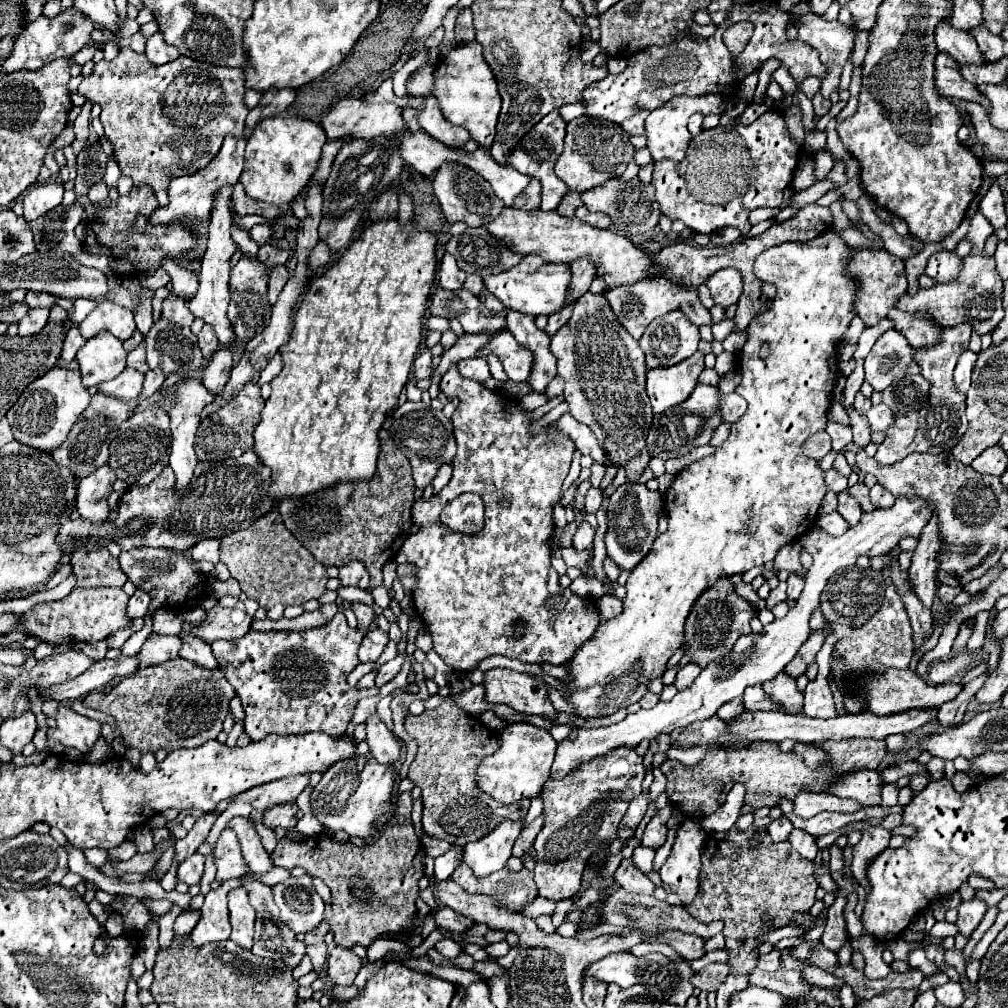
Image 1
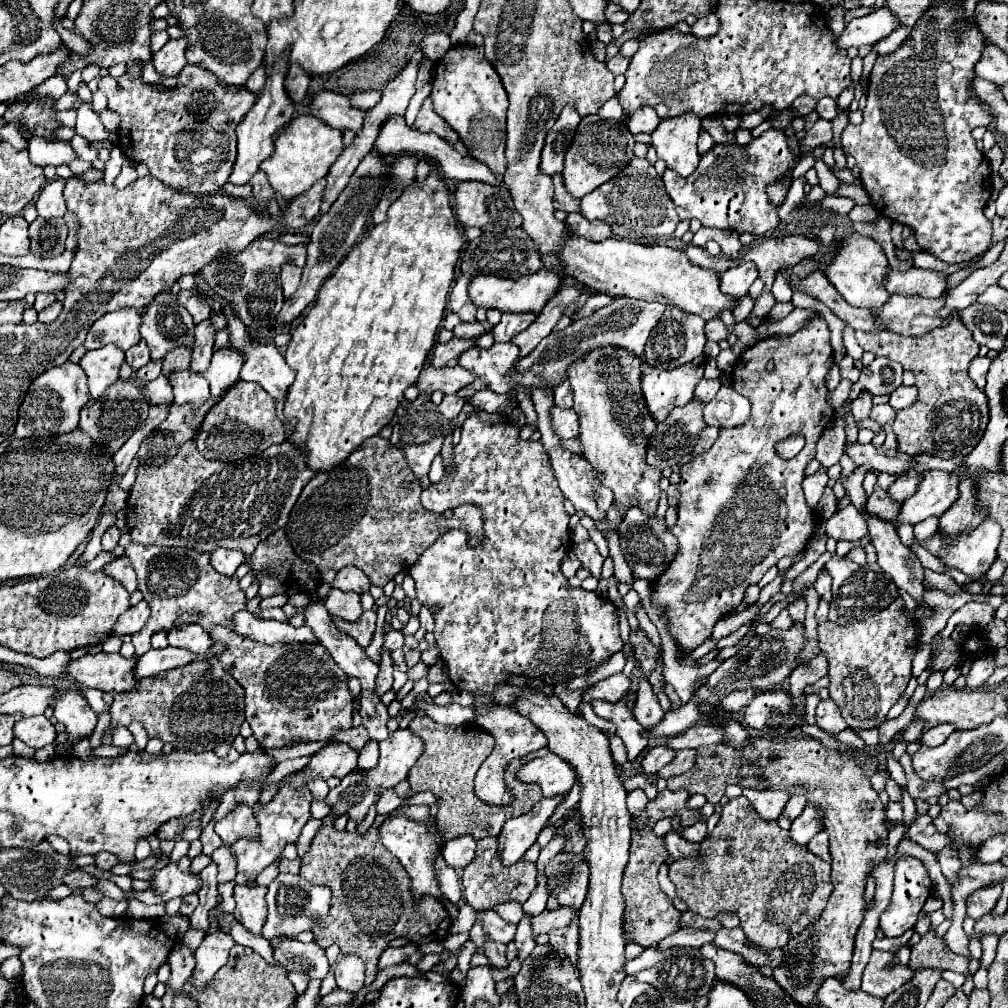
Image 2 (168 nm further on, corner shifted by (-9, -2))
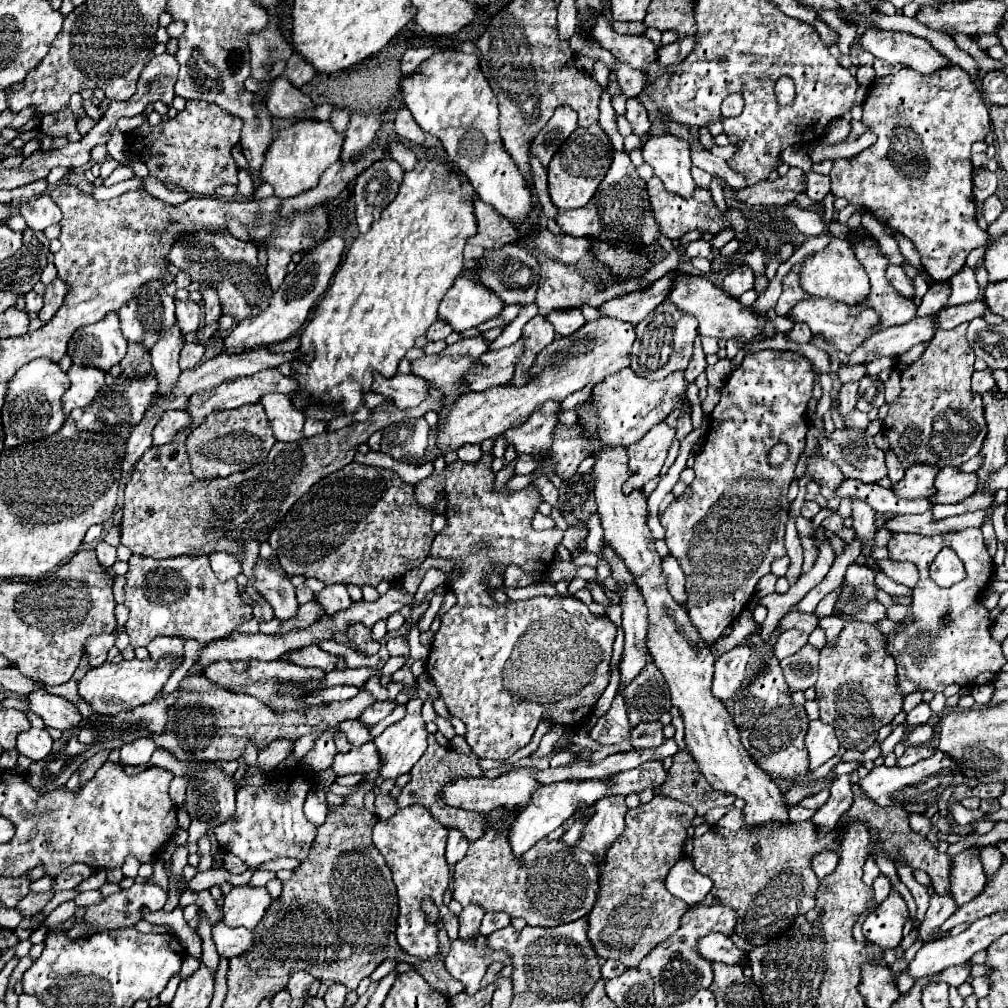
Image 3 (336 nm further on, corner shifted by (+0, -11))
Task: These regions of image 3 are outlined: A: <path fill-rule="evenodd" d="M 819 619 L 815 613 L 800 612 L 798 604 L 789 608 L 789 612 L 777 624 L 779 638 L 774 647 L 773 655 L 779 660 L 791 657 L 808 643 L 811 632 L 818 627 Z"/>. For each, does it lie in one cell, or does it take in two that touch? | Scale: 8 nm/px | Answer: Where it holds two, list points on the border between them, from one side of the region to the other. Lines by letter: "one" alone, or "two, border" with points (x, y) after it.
A: two, border (809, 634), (792, 628), (786, 629), (779, 635)

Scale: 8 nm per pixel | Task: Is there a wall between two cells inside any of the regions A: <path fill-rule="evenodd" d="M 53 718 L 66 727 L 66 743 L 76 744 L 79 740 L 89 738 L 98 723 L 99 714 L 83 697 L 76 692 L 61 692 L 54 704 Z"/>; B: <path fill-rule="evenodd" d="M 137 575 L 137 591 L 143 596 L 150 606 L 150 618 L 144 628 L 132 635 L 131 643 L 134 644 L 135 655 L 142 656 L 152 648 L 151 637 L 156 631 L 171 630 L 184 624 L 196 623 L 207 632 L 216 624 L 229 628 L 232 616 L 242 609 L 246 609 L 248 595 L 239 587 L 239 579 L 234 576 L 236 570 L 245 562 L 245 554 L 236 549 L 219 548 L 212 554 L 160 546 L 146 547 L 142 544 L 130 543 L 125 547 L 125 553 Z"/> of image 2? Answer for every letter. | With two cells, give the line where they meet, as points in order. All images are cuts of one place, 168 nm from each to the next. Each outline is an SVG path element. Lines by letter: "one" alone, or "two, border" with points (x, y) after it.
A: one
B: two, border (210, 554), (211, 564), (221, 574), (233, 576)

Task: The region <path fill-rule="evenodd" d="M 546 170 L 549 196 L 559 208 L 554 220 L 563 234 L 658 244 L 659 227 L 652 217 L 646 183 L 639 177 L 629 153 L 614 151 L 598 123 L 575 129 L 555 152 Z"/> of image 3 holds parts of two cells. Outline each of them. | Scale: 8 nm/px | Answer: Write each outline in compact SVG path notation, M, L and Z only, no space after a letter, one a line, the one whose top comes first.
M598 123L575 129L555 152L546 169L552 204L555 204L559 211L577 209L587 205L607 175L613 151L609 137Z
M613 151L607 175L587 205L560 210L554 219L563 234L574 237L592 237L607 241L634 241L648 245L658 244L659 227L652 217L646 183L639 177L629 153Z

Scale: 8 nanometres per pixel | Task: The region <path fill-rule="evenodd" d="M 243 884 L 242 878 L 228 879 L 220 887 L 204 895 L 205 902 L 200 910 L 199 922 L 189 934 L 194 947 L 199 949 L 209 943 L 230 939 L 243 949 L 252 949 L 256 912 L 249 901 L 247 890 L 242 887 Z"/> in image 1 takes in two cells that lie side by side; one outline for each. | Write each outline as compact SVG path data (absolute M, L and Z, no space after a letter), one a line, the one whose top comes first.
M232 878L215 890L205 894L205 902L200 910L200 919L189 934L197 949L209 943L218 943L230 939L232 927L229 922L227 894L232 889L242 887L242 878Z
M243 887L232 889L227 894L229 922L232 927L230 941L243 949L251 950L253 946L255 908L249 901L247 890Z

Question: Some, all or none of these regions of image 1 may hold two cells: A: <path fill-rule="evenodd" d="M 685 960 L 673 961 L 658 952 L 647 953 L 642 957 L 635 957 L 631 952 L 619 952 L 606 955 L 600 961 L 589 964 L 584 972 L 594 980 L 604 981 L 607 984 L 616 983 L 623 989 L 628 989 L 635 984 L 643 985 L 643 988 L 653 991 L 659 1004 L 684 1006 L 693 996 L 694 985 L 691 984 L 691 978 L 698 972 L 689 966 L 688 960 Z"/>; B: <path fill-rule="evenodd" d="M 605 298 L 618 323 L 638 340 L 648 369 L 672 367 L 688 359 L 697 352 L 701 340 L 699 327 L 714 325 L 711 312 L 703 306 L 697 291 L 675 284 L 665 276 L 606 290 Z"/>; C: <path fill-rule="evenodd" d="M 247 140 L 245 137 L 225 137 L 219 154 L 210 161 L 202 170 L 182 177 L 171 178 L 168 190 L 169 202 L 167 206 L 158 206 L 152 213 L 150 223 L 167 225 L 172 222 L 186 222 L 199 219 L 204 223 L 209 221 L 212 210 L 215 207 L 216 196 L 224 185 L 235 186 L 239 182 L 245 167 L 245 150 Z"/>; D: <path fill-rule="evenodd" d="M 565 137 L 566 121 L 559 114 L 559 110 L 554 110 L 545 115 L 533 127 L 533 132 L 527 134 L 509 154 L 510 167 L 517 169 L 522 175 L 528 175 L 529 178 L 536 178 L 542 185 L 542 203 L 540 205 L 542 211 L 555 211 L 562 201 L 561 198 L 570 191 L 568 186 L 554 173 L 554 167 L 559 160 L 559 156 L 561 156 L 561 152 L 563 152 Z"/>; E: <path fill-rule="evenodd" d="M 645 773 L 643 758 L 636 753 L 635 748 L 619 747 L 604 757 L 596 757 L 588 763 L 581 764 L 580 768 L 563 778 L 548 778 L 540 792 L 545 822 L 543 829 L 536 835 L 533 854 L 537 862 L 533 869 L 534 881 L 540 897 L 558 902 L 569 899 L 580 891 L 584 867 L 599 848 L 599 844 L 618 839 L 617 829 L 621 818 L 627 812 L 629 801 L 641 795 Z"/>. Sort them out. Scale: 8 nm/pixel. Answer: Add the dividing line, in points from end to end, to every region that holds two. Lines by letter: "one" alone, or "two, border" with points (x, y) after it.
A: one
B: two, border (698, 327), (679, 309), (673, 309), (657, 316), (644, 329), (638, 340)
C: one
D: one
E: one

